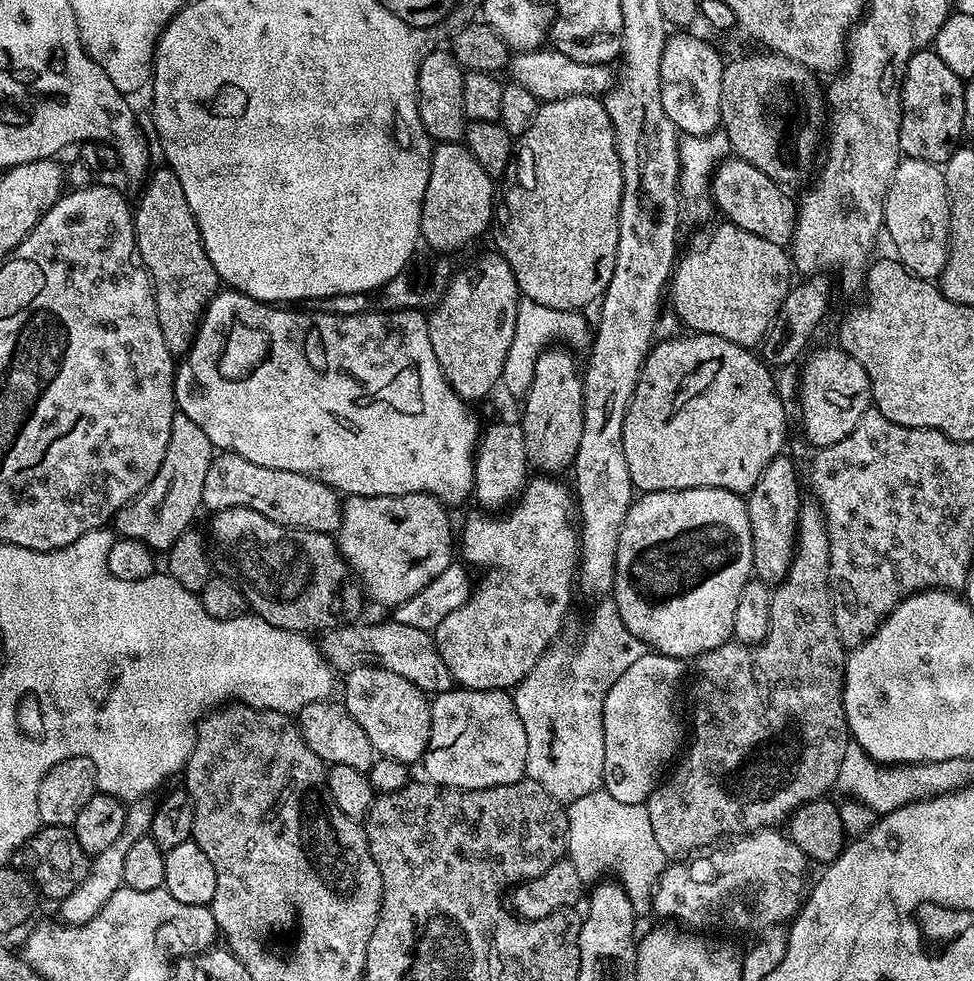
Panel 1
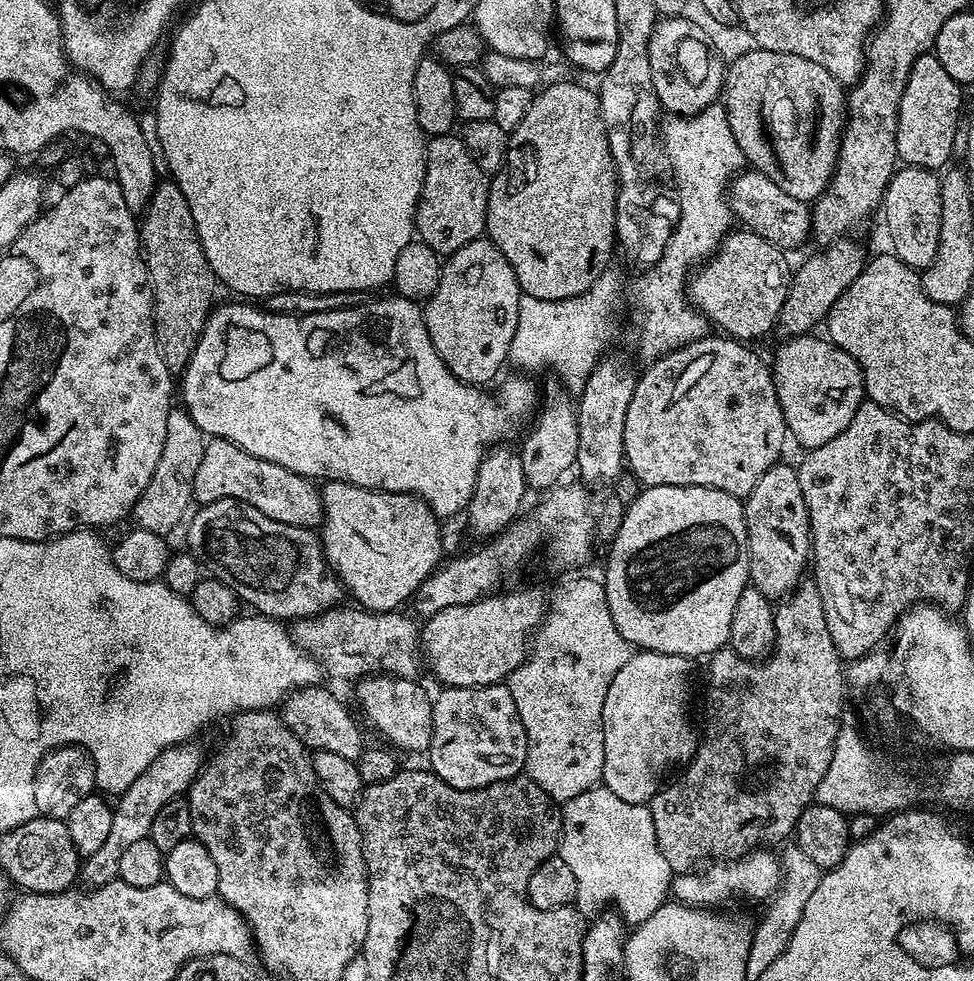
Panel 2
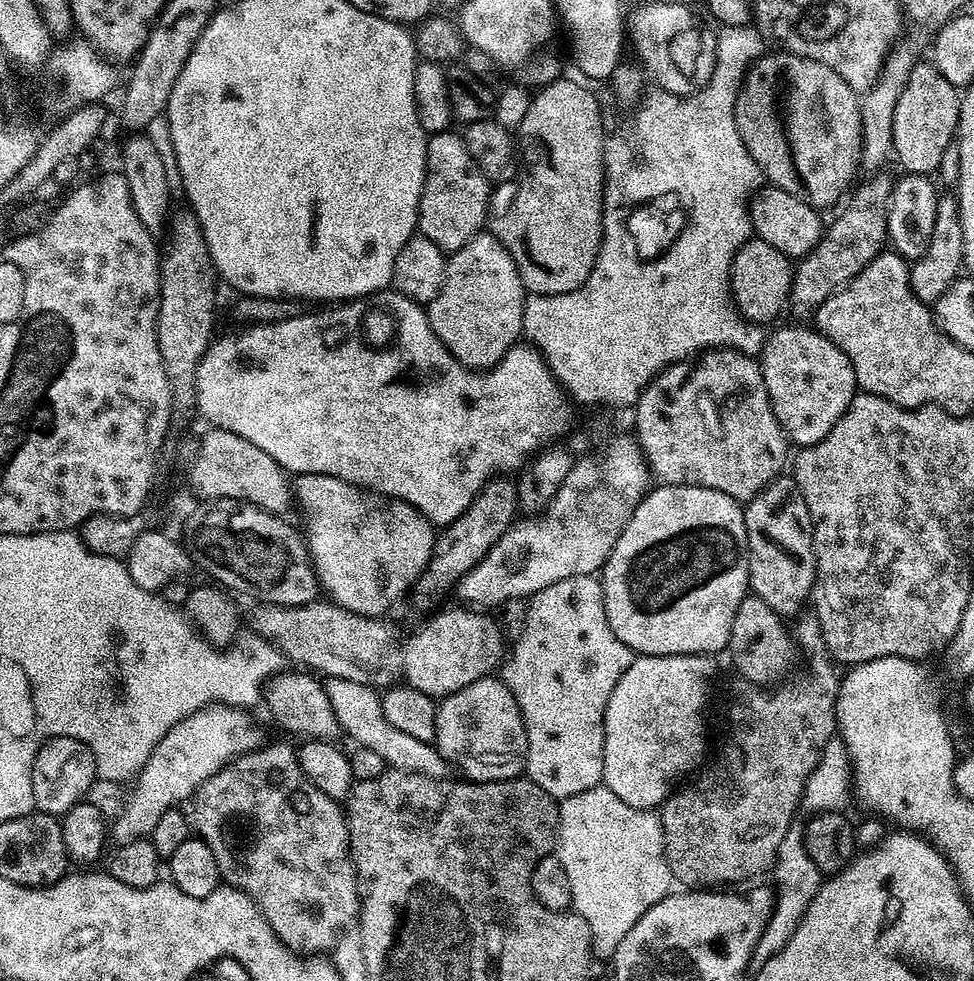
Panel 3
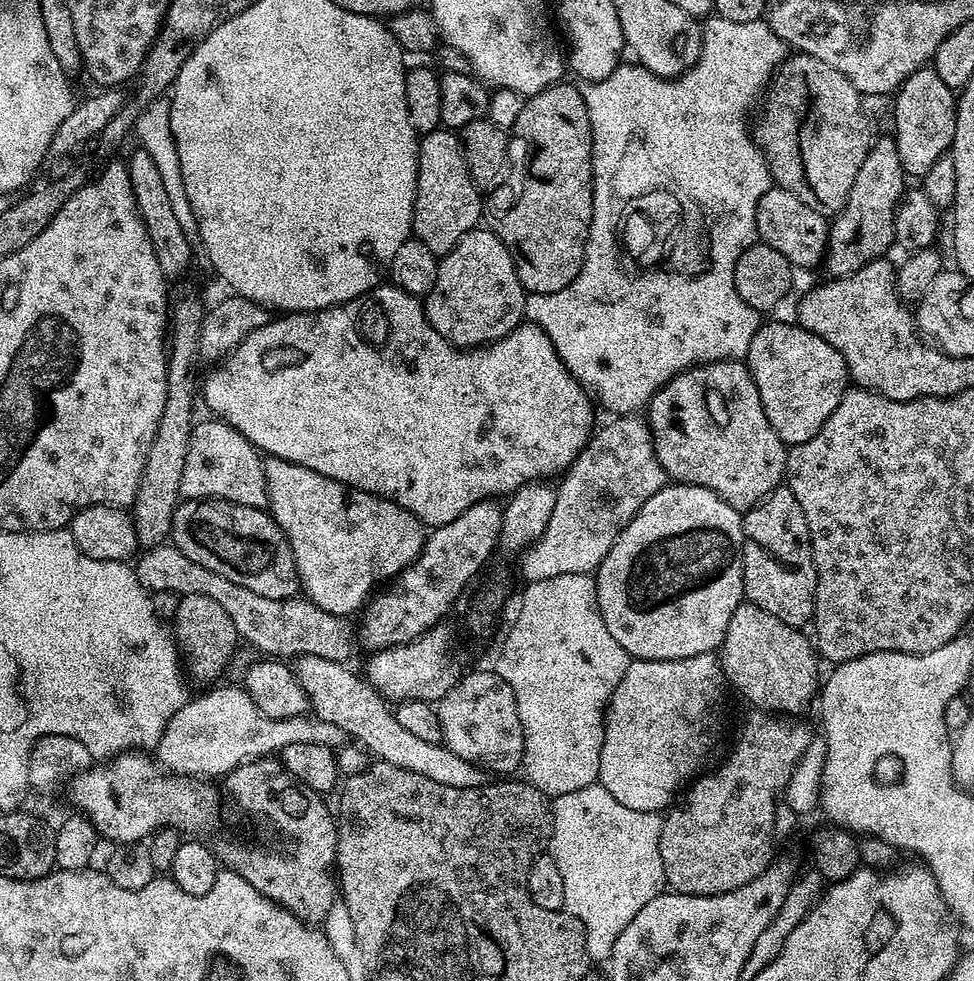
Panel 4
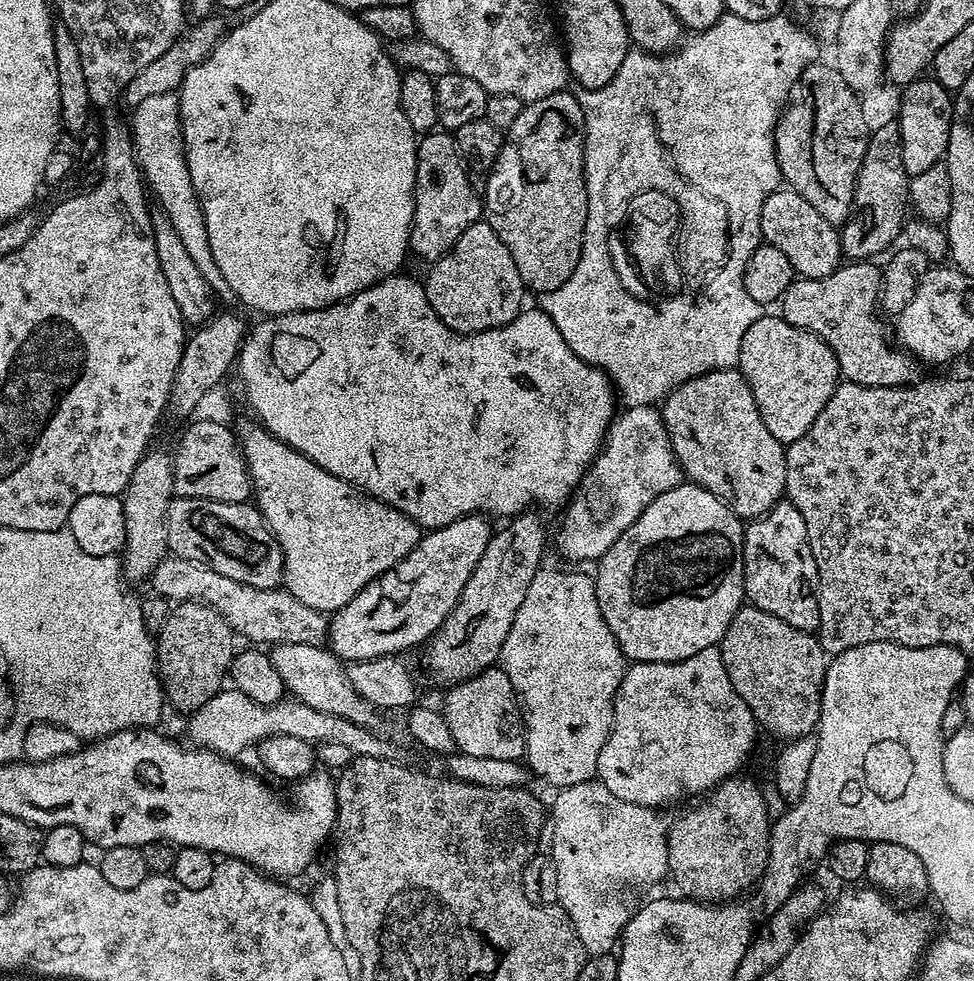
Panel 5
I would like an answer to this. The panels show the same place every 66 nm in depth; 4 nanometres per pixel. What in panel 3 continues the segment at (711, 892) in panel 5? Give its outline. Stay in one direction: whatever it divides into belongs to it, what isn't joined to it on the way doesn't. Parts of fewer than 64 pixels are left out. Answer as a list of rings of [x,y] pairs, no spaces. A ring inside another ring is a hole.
[[[821,654],[821,656],[809,658],[804,672],[798,673],[799,671],[797,671],[791,678],[785,679],[775,686],[741,683],[741,688],[733,694],[732,705],[728,708],[728,737],[725,738],[724,745],[717,750],[716,757],[712,761],[709,759],[699,769],[698,775],[695,777],[697,780],[693,784],[686,785],[681,792],[679,790],[673,791],[659,809],[658,815],[663,836],[664,856],[672,871],[673,881],[680,883],[681,880],[684,883],[681,885],[687,886],[692,890],[712,890],[717,886],[736,886],[739,880],[748,880],[751,876],[760,876],[764,871],[767,873],[773,867],[778,854],[778,844],[782,840],[783,835],[786,834],[789,825],[794,821],[792,811],[797,811],[801,807],[800,799],[803,796],[803,787],[806,786],[811,772],[818,766],[827,740],[837,735],[838,732],[836,695],[840,689],[841,677],[838,672],[836,676],[836,671],[838,671],[837,665],[827,655]]]

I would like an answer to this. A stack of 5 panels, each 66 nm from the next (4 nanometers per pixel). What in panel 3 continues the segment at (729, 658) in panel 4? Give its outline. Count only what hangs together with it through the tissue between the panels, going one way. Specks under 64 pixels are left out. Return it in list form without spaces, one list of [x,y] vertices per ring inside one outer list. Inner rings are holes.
[[[751,594],[745,596],[734,614],[734,622],[730,626],[727,655],[732,655],[732,664],[744,675],[749,684],[772,686],[783,681],[793,671],[792,663],[798,657],[798,649],[794,643],[793,633],[782,617],[762,598]],[[792,668],[792,669],[791,669]],[[789,671],[789,672],[788,672]],[[788,672],[788,673],[787,673]]]

